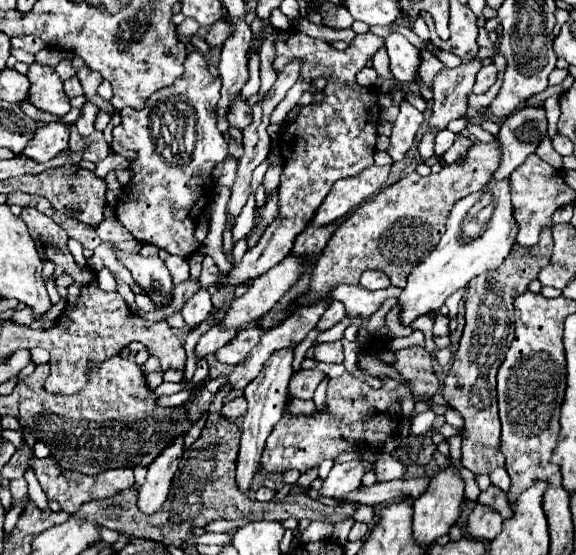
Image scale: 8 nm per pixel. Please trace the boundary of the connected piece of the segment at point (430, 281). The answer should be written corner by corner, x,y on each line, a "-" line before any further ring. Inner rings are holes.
507,179
505,181
491,181
485,189
477,191
477,193
471,193
465,199
461,199
459,203
455,203
455,207
453,207
453,211
451,211
451,215
447,219
445,235
441,237
437,247
429,253
429,257
423,259
411,271
407,287
397,297
399,299
399,307
401,307
399,323
403,327
409,327
411,321
415,321
417,317
427,315
427,313
437,313
445,305
445,299
449,295
453,295
457,289
465,287
473,277
477,277
477,275
481,275
481,273
485,273
489,269
497,269
505,261
505,257
509,255
511,245
515,243
515,235
517,235
517,223
513,219
511,187
509,187
-
483,193
491,193
493,195
493,201
495,201
493,217
489,219
487,229
485,229
485,233
481,237
465,243
461,239
461,223
465,221
469,209
481,199

